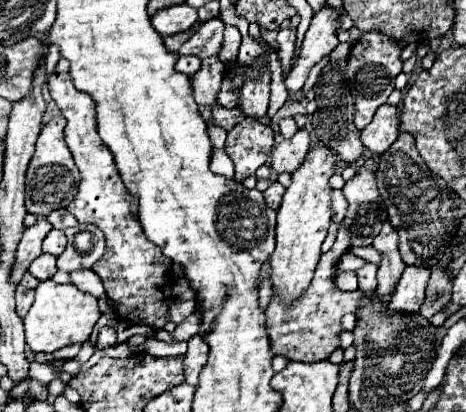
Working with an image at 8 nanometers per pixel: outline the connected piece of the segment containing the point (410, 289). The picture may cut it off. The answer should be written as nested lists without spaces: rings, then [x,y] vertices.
[[[407,265],[391,295],[389,311],[405,311],[405,313],[419,311],[425,297],[425,285],[429,281],[429,275],[431,269]]]

